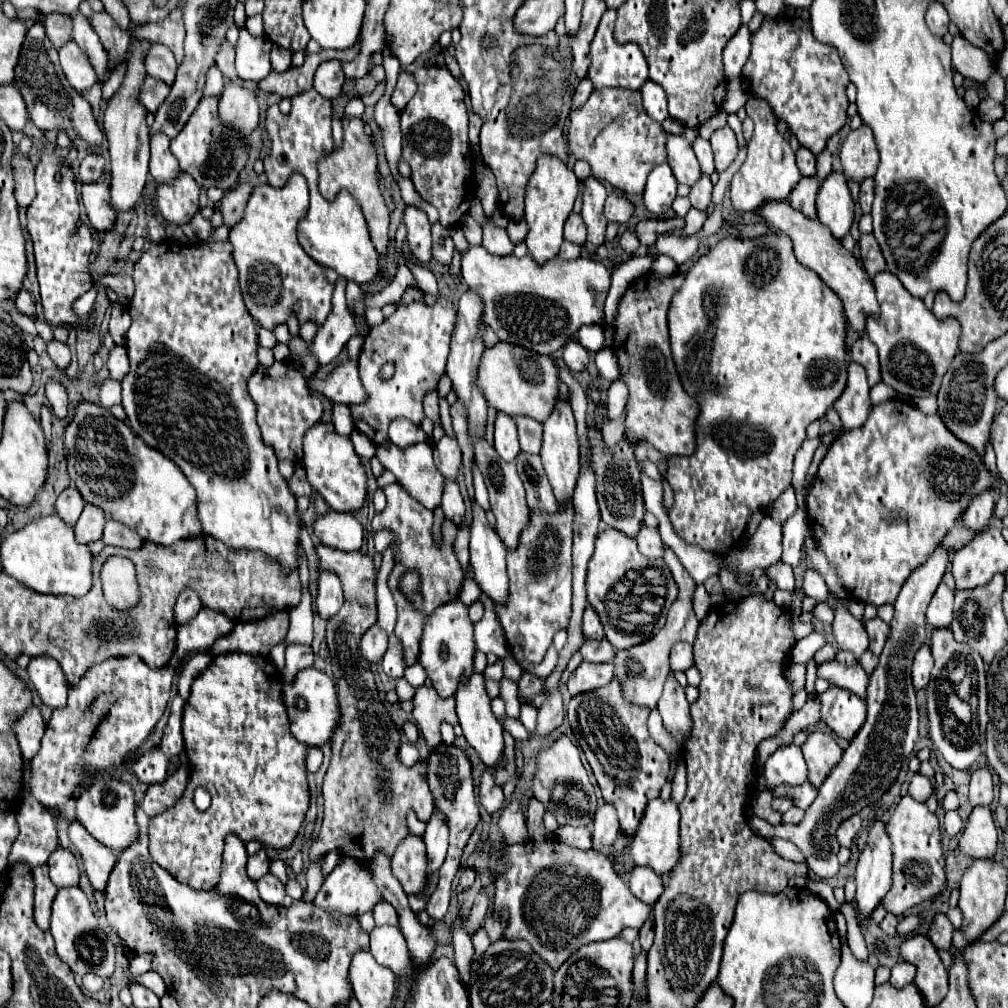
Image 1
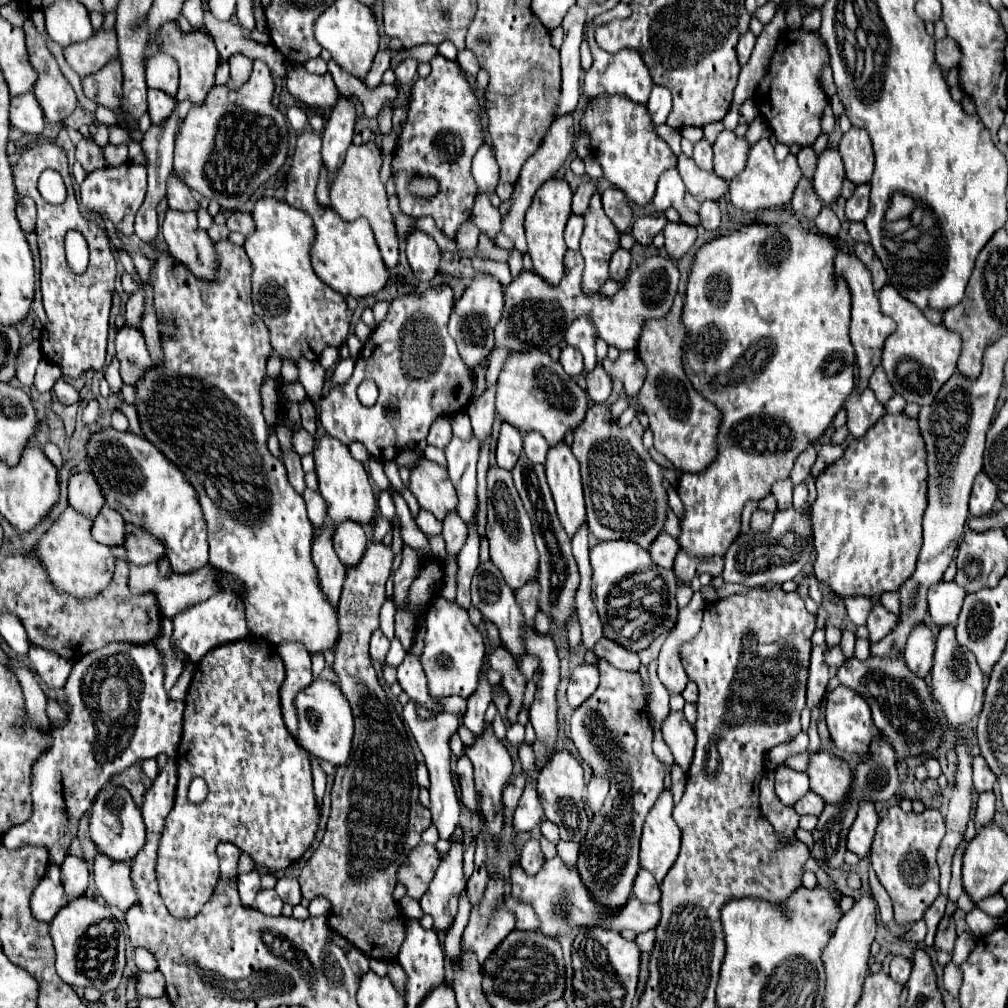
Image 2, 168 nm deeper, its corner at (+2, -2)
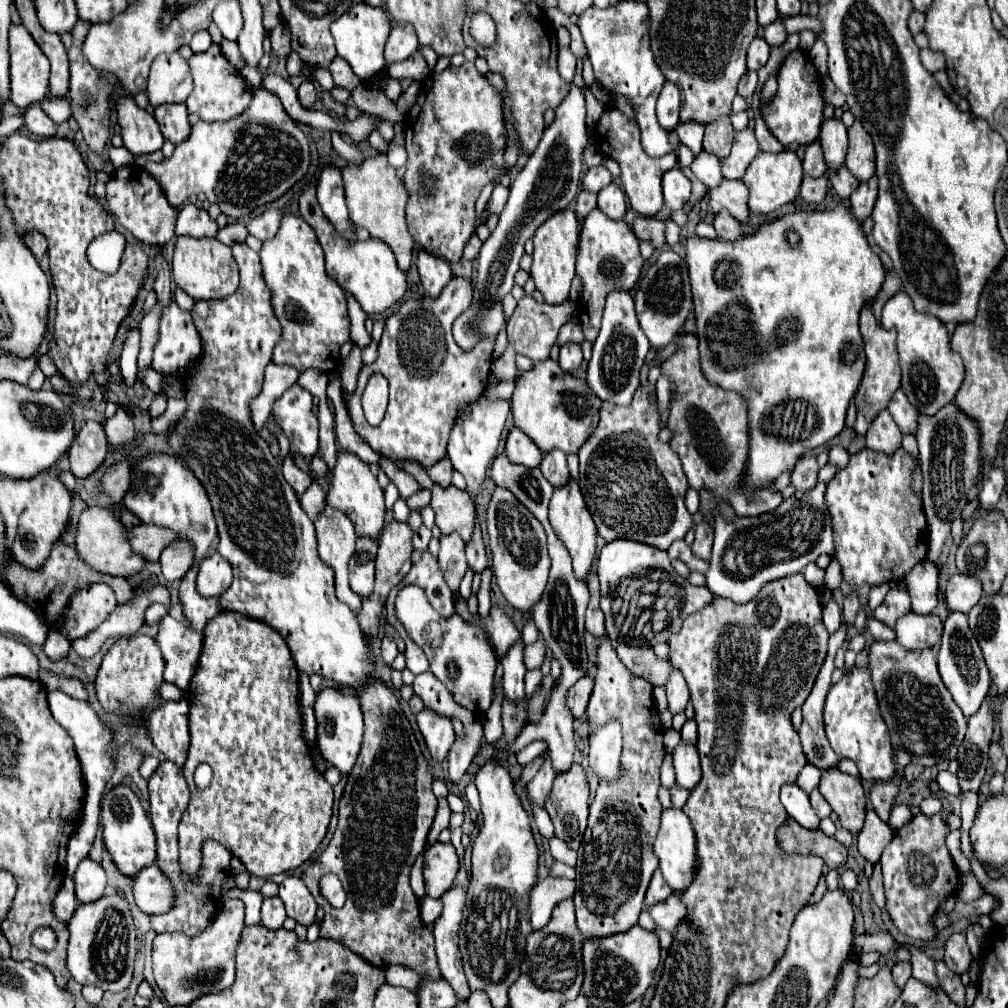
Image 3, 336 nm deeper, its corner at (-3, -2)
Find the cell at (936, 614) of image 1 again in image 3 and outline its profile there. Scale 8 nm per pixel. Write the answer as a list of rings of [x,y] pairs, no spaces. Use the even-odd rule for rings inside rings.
[[[953,574],[945,588],[945,602],[949,612],[969,614],[981,596],[983,596],[981,582],[965,574]]]

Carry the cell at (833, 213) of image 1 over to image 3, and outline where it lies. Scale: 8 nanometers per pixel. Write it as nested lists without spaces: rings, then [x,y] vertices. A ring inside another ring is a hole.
[[[823,120],[819,142],[823,148],[827,170],[839,170],[847,156],[847,128],[841,120]]]

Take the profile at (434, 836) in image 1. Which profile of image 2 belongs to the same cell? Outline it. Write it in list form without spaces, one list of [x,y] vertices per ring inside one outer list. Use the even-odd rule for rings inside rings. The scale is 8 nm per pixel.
[[[408,702],[403,708],[402,718],[405,723],[410,726],[422,754],[424,754],[424,760],[426,760],[426,766],[428,766],[428,772],[430,772],[430,810],[432,810],[432,824],[438,828],[440,832],[440,838],[450,838],[456,824],[458,824],[458,816],[460,816],[460,804],[458,804],[458,796],[456,796],[456,790],[454,790],[454,784],[452,784],[452,762],[450,762],[450,736],[454,732],[458,732],[458,726],[460,726],[460,720],[458,716],[454,714],[448,714],[448,712],[442,712],[434,718],[428,718],[428,720],[422,720],[418,718],[416,714],[416,708],[412,702]]]

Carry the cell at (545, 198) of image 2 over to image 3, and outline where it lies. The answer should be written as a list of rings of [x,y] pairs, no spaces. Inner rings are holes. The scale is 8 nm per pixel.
[[[565,208],[563,212],[555,212],[555,216],[547,218],[533,234],[533,266],[531,274],[535,278],[535,286],[543,292],[549,304],[561,304],[569,296],[571,282],[575,278],[575,246],[579,240],[579,226],[575,212]]]

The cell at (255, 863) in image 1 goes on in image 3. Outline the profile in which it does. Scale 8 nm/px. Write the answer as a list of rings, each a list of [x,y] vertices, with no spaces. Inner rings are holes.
[[[227,900],[217,912],[215,922],[197,938],[177,934],[157,934],[153,940],[153,974],[169,1004],[191,1004],[195,996],[229,988],[235,980],[235,946],[243,930],[243,900]]]

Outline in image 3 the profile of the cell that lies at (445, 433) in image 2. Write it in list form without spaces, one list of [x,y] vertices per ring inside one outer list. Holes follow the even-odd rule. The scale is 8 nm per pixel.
[[[445,456],[441,458],[437,464],[433,464],[427,472],[429,472],[429,478],[435,482],[435,484],[441,484],[441,486],[451,486],[451,460]]]

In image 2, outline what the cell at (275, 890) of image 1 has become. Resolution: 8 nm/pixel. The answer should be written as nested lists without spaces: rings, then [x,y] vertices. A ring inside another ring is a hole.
[[[260,890],[256,896],[254,908],[258,908],[266,916],[280,916],[282,914],[282,900],[278,900],[278,894],[274,890]]]

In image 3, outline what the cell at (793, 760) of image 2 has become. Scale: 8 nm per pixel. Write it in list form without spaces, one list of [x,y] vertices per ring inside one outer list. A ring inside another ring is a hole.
[[[791,816],[787,818],[787,824],[779,828],[779,848],[785,854],[799,854],[799,856],[809,856],[817,854],[823,858],[823,862],[829,868],[839,868],[847,860],[847,850],[831,836],[825,836],[821,828],[809,830],[803,828],[797,820]]]

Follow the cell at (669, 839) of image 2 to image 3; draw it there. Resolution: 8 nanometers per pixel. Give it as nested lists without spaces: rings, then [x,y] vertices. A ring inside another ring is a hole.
[[[663,810],[653,852],[659,858],[659,870],[667,884],[675,892],[687,888],[695,868],[695,832],[683,810]]]

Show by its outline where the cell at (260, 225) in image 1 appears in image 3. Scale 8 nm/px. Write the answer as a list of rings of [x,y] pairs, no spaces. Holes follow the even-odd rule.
[[[285,214],[279,232],[263,242],[259,256],[265,284],[271,290],[271,306],[283,328],[281,340],[273,350],[273,362],[293,366],[299,372],[307,368],[335,370],[339,348],[351,338],[351,322],[345,292],[325,272],[325,254],[315,230],[301,216]]]

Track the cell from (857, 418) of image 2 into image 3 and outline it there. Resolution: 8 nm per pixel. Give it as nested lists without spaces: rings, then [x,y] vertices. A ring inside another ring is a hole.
[[[887,410],[879,412],[879,416],[869,424],[869,430],[865,434],[865,446],[877,452],[891,454],[895,448],[901,446],[901,432],[895,420],[891,420],[891,414]]]

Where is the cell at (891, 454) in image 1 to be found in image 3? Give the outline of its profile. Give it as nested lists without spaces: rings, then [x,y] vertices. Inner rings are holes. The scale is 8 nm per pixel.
[[[861,448],[849,458],[849,464],[835,474],[827,484],[825,502],[831,514],[835,558],[841,564],[843,582],[849,586],[881,586],[891,580],[903,580],[915,564],[923,562],[927,556],[927,518],[923,512],[923,498],[913,490],[913,474],[917,468],[917,458],[897,448],[895,454],[881,454],[869,448]]]

